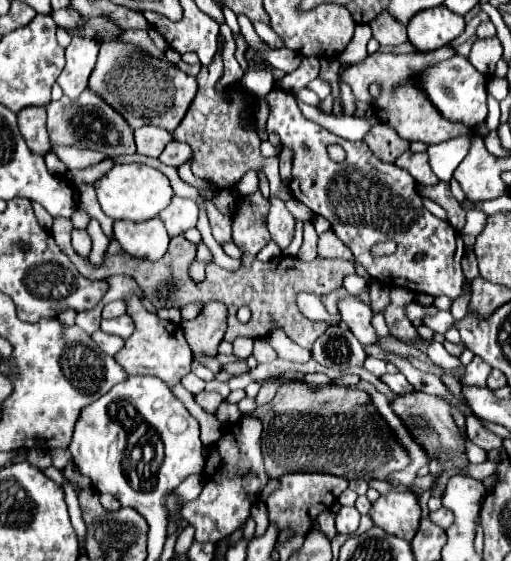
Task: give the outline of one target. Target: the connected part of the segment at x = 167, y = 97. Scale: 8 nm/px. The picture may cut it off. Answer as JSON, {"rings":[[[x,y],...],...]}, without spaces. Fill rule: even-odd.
{"rings":[[[106,16],[84,18],[84,26],[76,32],[100,42],[98,62],[88,80],[88,88],[92,90],[92,94],[100,96],[108,106],[112,106],[132,128],[140,128],[144,124],[160,126],[168,132],[174,132],[178,128],[198,88],[194,76],[184,74],[170,62],[150,56],[134,44],[120,42],[118,38],[122,30]]]}

